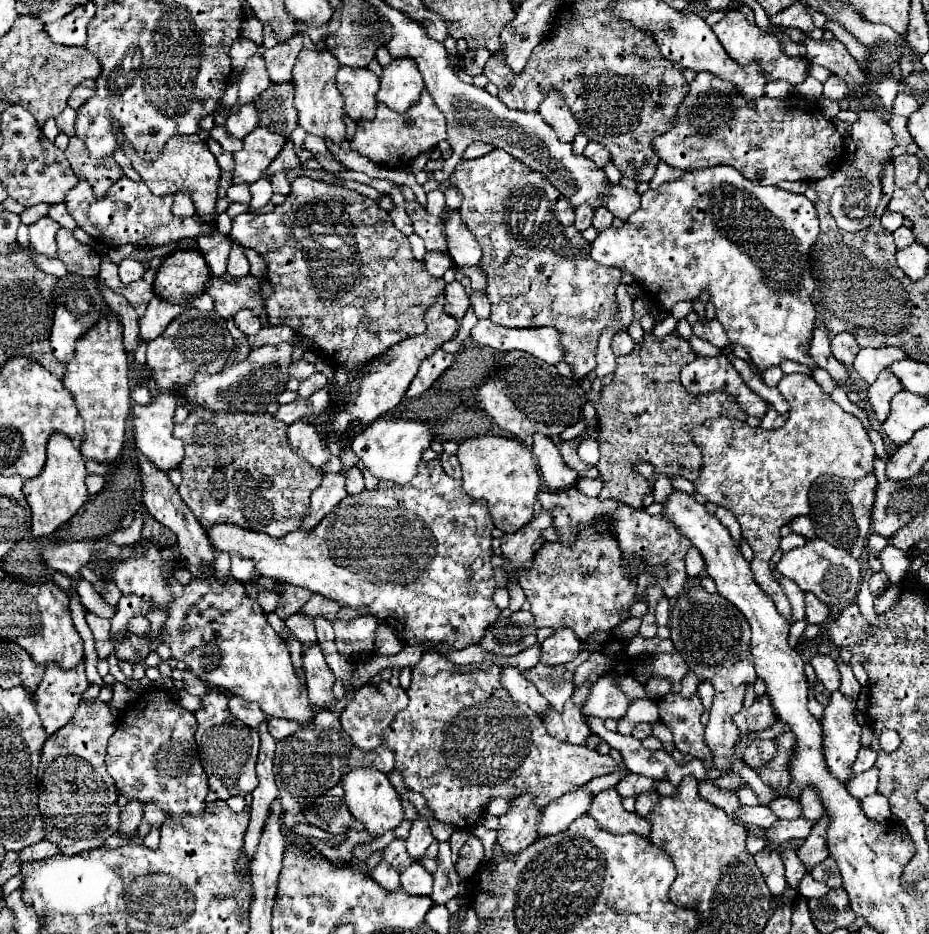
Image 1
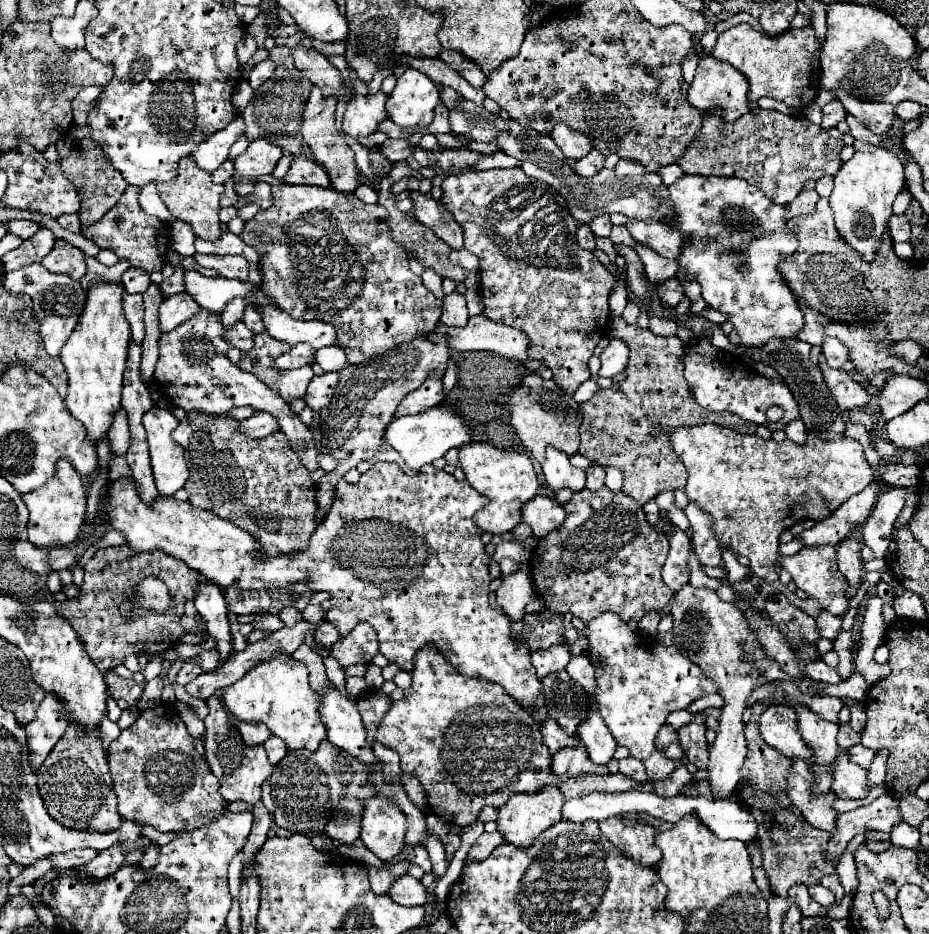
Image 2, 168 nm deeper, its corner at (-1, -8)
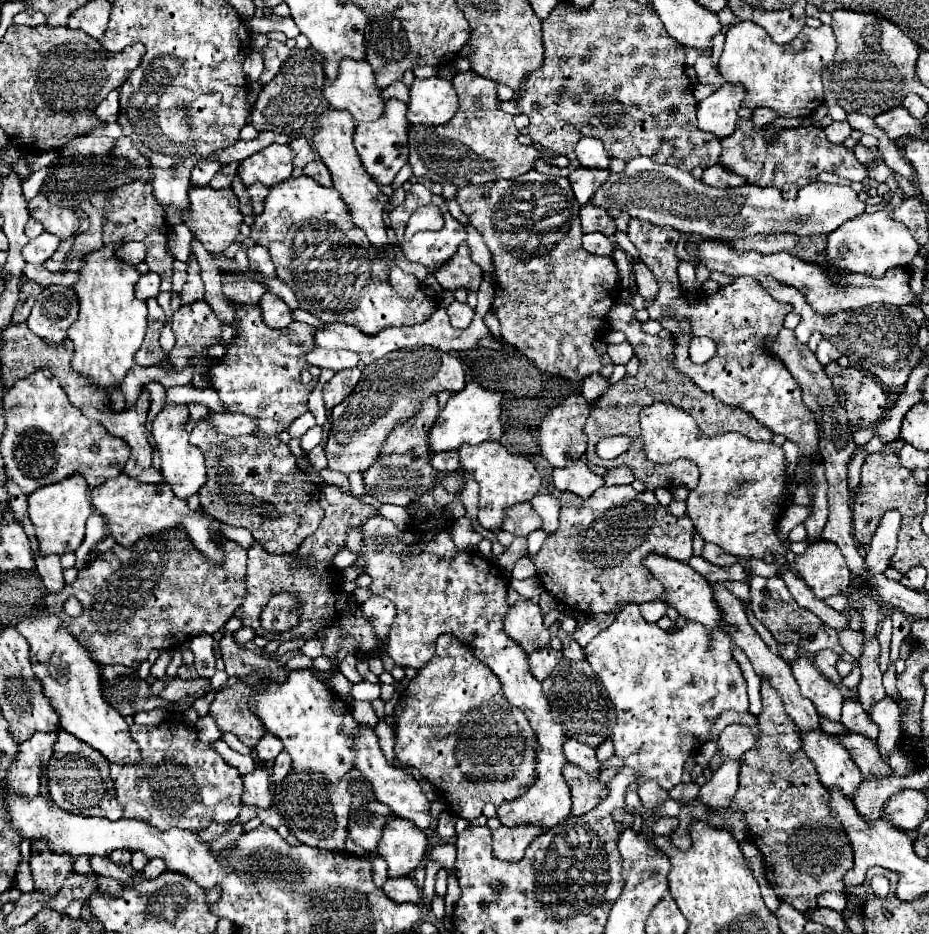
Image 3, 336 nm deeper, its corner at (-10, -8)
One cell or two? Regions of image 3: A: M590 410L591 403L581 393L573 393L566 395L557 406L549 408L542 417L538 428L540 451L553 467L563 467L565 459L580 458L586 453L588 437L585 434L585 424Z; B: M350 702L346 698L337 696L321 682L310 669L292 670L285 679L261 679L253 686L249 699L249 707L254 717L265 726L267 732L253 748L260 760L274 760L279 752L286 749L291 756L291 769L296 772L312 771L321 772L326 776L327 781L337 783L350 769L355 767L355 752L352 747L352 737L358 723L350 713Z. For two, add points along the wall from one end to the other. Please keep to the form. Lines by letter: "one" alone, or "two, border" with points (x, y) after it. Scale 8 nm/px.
A: one
B: two, border (267, 731), (273, 733), (282, 742), (283, 748)

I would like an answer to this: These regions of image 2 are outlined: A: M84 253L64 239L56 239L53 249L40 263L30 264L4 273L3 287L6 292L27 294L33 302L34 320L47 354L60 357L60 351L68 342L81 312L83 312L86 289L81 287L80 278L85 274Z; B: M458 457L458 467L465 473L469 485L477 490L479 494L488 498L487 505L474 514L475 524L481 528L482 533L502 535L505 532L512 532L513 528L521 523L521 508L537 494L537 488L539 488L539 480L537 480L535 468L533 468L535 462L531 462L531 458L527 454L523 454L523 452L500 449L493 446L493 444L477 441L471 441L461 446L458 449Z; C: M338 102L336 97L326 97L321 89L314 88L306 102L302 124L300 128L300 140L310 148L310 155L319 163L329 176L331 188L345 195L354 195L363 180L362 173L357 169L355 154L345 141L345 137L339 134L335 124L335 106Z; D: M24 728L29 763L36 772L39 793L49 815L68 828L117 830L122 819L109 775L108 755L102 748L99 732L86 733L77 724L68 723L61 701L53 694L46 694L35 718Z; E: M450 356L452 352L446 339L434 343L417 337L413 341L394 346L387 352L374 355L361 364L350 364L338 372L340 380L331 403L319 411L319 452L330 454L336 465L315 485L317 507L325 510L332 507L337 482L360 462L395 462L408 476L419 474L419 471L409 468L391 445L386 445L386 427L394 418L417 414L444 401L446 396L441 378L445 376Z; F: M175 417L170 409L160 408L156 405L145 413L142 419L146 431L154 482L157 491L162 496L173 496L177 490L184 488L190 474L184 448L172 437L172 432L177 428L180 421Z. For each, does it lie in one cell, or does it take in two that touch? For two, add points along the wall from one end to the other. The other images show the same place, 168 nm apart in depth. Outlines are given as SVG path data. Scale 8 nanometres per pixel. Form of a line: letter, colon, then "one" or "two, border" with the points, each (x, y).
A: two, border (40, 262), (50, 271), (69, 275), (78, 281)
B: one
C: one
D: two, border (68, 723), (52, 748), (36, 773)
E: two, border (440, 379), (432, 374), (416, 389), (413, 389), (396, 407), (394, 417)
F: one

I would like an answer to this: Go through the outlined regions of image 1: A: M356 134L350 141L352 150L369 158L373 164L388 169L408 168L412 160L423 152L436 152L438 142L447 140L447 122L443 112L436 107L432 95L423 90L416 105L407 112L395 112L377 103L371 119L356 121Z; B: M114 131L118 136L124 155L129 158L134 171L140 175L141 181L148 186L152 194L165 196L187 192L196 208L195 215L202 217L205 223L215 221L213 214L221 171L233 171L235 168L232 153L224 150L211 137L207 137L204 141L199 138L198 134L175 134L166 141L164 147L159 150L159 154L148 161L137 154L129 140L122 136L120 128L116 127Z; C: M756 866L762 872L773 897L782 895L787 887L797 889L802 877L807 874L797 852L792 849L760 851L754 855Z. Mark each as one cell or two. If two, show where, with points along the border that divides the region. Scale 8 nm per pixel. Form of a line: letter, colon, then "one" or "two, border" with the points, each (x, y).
A: one
B: two, border (205, 141), (207, 148), (221, 170)
C: two, border (781, 854), (780, 858), (784, 867), (787, 886)

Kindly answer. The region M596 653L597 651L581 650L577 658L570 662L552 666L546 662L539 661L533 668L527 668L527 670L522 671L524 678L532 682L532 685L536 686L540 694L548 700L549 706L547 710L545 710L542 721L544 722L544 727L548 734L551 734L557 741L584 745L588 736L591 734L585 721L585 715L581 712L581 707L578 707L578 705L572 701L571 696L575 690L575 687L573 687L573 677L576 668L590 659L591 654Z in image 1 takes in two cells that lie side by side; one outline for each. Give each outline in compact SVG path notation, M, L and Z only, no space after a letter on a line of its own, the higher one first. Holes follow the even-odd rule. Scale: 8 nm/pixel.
M581 650L575 660L554 666L539 661L533 668L522 671L522 675L536 686L553 709L561 712L566 701L571 699L574 693L573 677L576 668L590 659L591 654L596 653L597 651Z
M572 699L566 701L561 712L549 705L542 721L548 734L551 734L557 741L584 745L591 734L581 707L578 707Z

